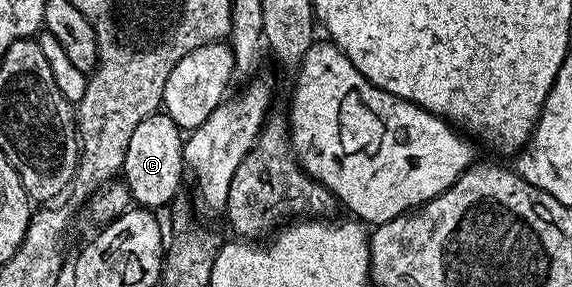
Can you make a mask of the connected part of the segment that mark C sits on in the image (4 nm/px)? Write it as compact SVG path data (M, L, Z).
M155 113L144 117L140 125L136 125L136 130L132 132L132 141L128 141L128 153L124 153L124 165L120 172L127 189L130 191L130 198L139 208L159 209L165 205L173 204L179 194L178 186L184 179L184 168L182 166L182 144L184 142L183 128L172 121L172 117L165 113Z

